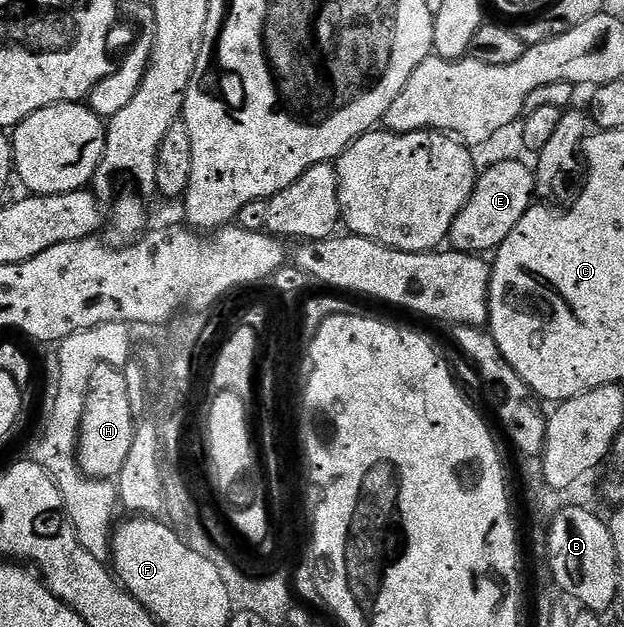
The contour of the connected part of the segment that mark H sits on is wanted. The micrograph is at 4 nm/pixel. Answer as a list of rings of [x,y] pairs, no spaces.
[[[99,366],[90,380],[88,394],[88,410],[84,414],[84,429],[80,432],[80,466],[90,478],[115,479],[122,472],[122,464],[126,464],[126,456],[130,456],[130,448],[136,439],[138,423],[134,420],[134,412],[130,408],[126,376],[118,366]]]

